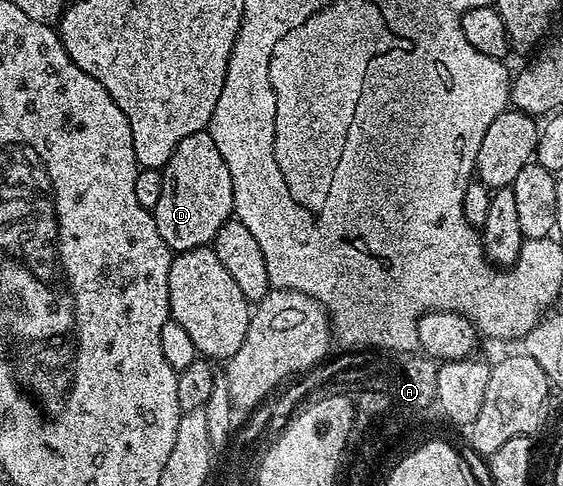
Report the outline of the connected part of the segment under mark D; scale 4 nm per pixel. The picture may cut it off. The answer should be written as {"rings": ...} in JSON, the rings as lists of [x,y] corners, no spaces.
{"rings":[[[205,130],[190,134],[190,138],[182,138],[182,142],[174,146],[174,154],[170,154],[170,162],[160,169],[160,177],[162,194],[158,197],[158,206],[151,209],[151,213],[158,226],[158,234],[162,234],[162,242],[166,242],[166,246],[176,254],[211,245],[223,224],[233,219],[234,182],[230,182],[230,166],[226,166],[222,154],[218,154],[218,146],[214,146],[210,133]]]}

